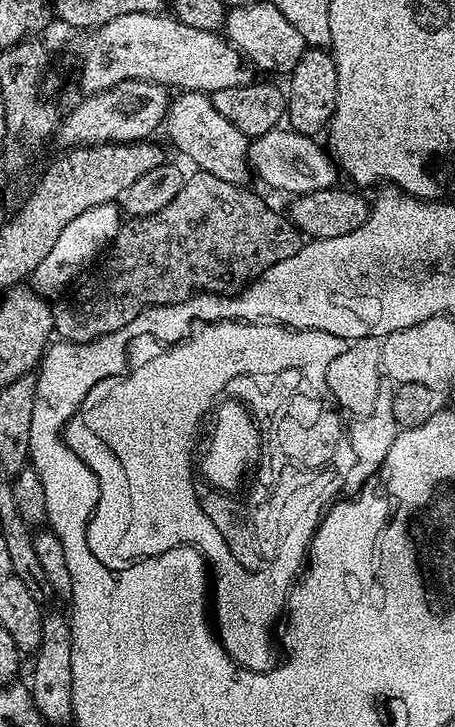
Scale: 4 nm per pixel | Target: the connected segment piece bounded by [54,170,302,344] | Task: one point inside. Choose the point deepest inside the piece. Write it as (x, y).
(213, 233)

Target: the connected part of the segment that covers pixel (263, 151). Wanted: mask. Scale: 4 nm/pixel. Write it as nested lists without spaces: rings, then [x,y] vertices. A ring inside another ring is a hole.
[[[288,126],[271,128],[266,134],[255,137],[248,145],[248,167],[268,188],[276,192],[292,192],[293,197],[326,190],[337,183],[338,169],[327,147],[319,139],[293,132]]]

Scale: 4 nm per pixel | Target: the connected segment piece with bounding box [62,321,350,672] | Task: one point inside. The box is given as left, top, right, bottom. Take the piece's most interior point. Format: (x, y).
(230, 445)

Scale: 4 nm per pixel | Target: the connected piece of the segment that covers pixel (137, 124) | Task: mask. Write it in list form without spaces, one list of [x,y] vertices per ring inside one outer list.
[[[127,80],[104,92],[93,92],[61,119],[54,137],[61,149],[67,150],[82,144],[126,144],[147,140],[156,127],[165,123],[170,103],[170,92],[163,84],[149,80]]]

